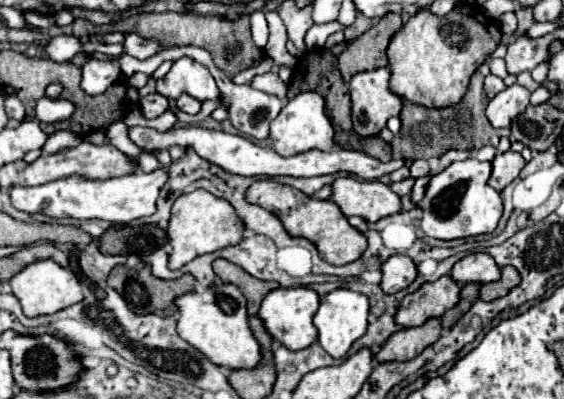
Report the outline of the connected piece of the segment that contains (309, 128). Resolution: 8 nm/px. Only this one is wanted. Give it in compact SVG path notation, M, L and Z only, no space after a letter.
M302 92L294 96L282 112L270 122L270 136L268 136L270 146L280 154L280 156L294 156L300 152L308 150L332 150L334 148L334 128L330 124L330 118L326 116L324 108L324 98L318 92Z

